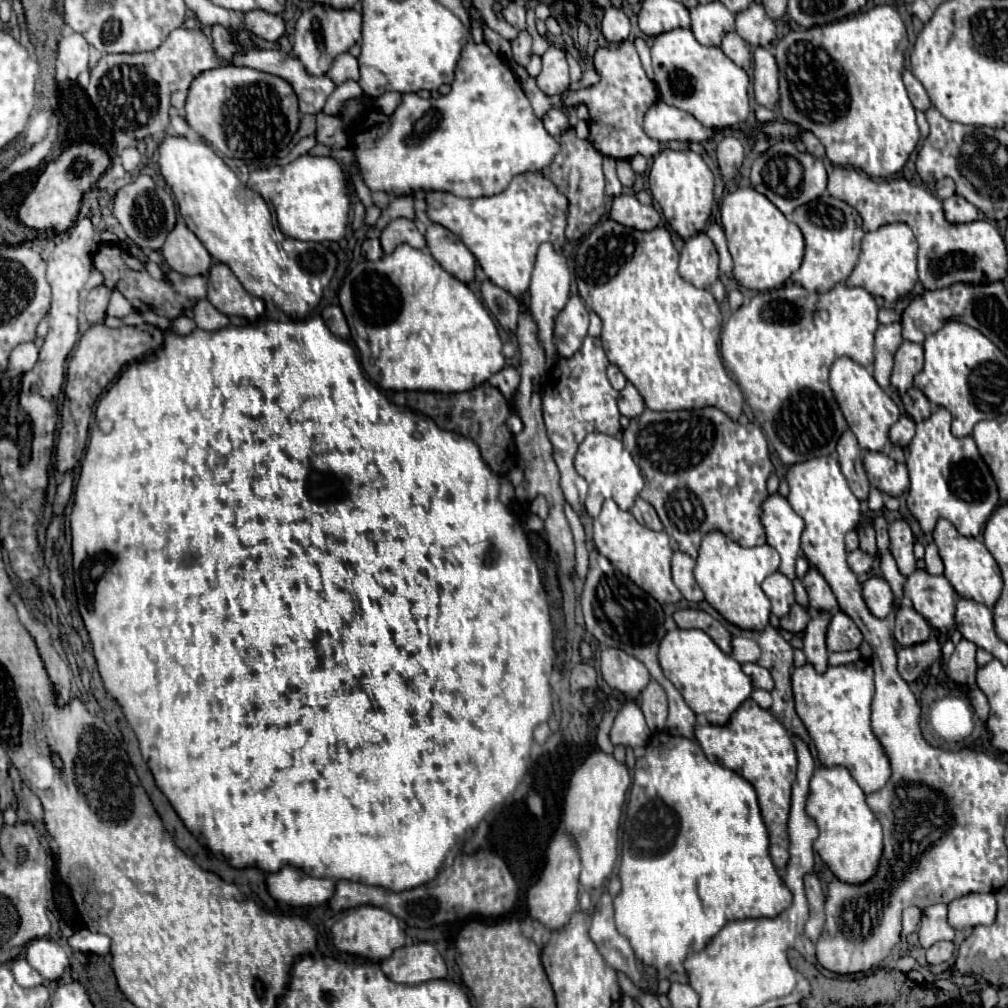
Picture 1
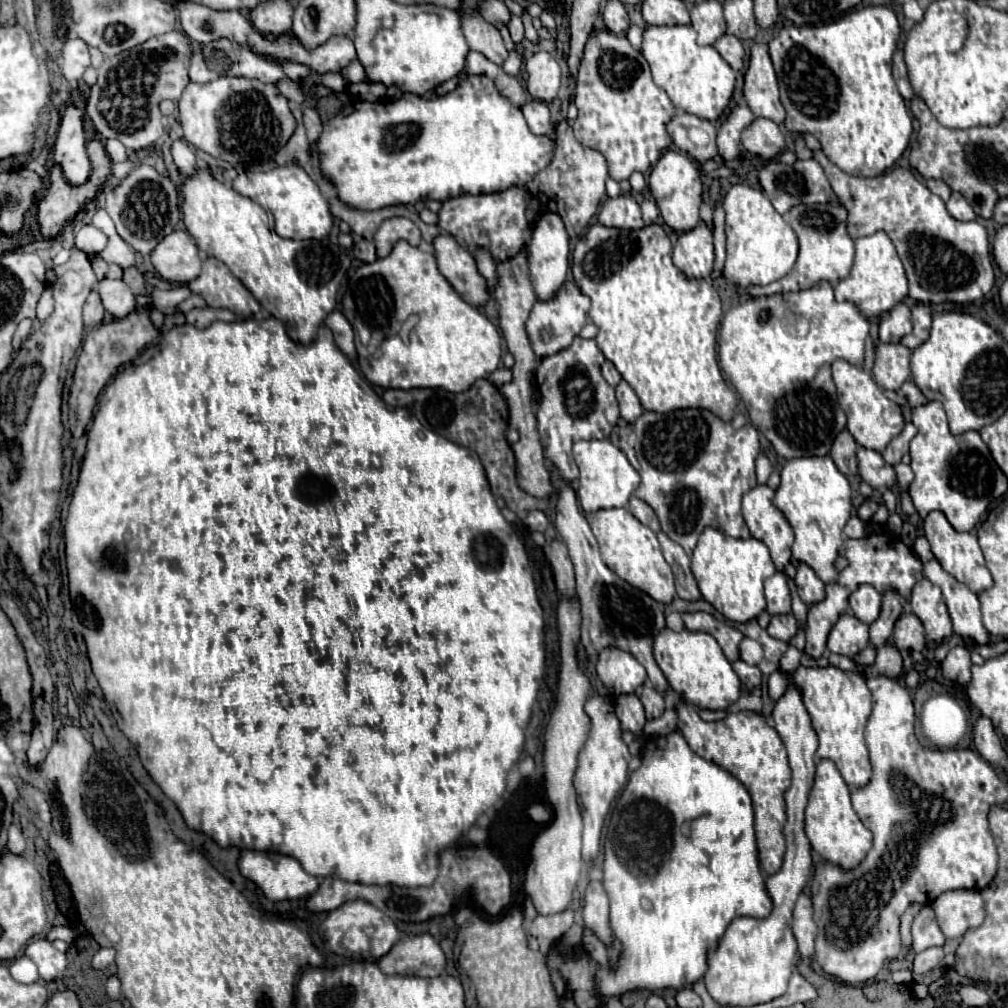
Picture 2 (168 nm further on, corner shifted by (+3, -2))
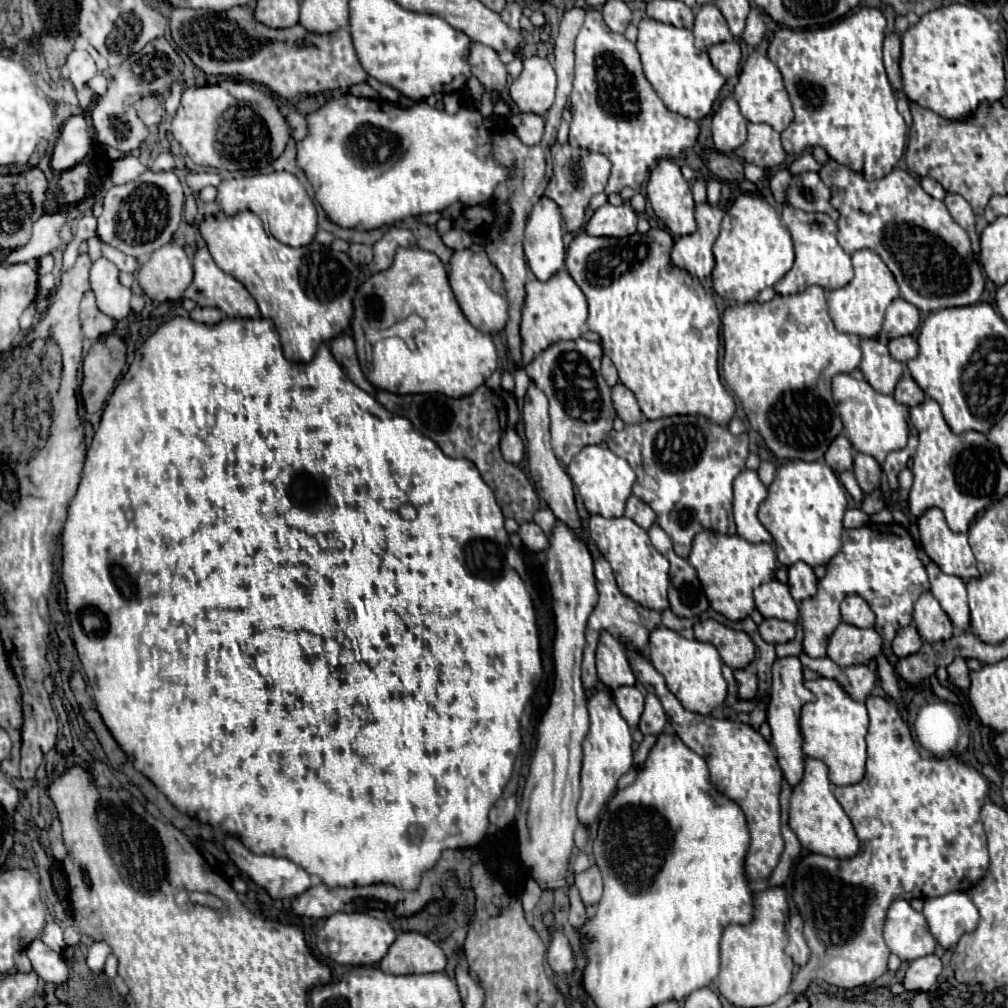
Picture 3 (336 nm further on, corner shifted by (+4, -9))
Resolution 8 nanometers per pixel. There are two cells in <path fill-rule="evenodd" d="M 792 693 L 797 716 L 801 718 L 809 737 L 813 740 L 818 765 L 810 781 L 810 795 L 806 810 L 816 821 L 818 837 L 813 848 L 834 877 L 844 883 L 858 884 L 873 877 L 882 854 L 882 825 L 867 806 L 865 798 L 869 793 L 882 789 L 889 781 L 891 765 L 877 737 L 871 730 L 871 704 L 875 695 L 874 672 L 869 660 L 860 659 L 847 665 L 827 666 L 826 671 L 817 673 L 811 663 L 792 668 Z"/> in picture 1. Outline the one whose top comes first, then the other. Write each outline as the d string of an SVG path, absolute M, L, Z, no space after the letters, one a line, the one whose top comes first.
M862 658L847 665L827 666L823 673L817 673L813 665L807 662L797 669L792 668L791 684L797 716L809 730L809 737L816 748L818 765L824 767L841 765L847 768L853 780L859 784L866 795L882 789L889 781L891 765L881 743L871 730L871 704L875 695L875 684L873 666L869 660Z
M817 765L810 781L806 810L816 821L818 837L813 848L834 877L844 883L858 884L873 877L882 854L882 825L867 806L866 794L841 765Z

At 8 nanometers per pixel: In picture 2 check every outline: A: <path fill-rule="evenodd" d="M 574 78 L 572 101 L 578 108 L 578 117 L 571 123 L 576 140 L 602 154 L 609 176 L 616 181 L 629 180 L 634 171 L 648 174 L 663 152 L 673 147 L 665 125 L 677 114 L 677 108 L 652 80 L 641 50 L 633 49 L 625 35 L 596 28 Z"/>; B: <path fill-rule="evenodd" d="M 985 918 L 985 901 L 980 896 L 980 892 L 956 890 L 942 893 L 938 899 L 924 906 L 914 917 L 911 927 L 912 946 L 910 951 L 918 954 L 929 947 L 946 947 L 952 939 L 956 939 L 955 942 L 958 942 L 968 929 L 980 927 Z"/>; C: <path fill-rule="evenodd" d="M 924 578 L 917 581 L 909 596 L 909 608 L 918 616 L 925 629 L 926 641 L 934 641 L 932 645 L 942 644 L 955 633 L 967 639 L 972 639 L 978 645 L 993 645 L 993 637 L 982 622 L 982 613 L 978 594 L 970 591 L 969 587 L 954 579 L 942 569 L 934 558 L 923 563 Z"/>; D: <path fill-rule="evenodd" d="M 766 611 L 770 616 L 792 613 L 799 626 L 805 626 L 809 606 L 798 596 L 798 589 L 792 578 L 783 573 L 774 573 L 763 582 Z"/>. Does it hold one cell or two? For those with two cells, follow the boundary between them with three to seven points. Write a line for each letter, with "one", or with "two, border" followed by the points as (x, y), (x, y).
A: one
B: two, border (929, 905), (935, 914), (939, 929), (948, 941)
C: two, border (924, 578), (926, 577), (936, 584), (941, 590), (954, 633)
D: two, border (786, 577), (789, 595), (791, 612)

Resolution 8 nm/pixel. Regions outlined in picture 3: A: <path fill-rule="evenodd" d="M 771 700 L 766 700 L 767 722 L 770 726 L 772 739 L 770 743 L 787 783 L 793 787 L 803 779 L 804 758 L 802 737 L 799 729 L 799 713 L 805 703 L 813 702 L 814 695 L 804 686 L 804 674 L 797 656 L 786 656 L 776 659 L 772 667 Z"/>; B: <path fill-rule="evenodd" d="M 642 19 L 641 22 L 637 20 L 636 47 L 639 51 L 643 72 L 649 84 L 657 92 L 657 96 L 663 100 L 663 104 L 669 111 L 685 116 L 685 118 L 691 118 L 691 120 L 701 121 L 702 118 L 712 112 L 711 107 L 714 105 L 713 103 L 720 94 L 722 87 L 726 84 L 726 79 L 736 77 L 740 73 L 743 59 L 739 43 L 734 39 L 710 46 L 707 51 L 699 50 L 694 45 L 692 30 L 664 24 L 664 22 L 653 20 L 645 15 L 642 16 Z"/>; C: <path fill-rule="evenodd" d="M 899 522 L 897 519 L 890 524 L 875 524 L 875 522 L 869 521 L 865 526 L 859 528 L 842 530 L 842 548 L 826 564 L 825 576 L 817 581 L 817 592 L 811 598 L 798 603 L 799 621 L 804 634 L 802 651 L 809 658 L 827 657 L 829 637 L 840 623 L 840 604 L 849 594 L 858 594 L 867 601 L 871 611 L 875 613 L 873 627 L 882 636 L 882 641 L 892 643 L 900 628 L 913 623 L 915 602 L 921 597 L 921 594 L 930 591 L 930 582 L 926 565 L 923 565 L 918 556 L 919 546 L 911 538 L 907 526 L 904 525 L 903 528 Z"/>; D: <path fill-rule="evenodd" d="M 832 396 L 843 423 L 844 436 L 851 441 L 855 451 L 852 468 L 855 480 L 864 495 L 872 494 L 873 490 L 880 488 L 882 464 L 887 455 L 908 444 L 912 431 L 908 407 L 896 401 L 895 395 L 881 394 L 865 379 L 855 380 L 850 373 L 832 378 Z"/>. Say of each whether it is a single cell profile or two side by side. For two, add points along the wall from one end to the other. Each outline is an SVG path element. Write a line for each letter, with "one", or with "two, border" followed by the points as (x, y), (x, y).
A: one
B: two, border (707, 51), (706, 54), (712, 65), (726, 78)
C: one
D: two, border (855, 452), (867, 453), (881, 465)

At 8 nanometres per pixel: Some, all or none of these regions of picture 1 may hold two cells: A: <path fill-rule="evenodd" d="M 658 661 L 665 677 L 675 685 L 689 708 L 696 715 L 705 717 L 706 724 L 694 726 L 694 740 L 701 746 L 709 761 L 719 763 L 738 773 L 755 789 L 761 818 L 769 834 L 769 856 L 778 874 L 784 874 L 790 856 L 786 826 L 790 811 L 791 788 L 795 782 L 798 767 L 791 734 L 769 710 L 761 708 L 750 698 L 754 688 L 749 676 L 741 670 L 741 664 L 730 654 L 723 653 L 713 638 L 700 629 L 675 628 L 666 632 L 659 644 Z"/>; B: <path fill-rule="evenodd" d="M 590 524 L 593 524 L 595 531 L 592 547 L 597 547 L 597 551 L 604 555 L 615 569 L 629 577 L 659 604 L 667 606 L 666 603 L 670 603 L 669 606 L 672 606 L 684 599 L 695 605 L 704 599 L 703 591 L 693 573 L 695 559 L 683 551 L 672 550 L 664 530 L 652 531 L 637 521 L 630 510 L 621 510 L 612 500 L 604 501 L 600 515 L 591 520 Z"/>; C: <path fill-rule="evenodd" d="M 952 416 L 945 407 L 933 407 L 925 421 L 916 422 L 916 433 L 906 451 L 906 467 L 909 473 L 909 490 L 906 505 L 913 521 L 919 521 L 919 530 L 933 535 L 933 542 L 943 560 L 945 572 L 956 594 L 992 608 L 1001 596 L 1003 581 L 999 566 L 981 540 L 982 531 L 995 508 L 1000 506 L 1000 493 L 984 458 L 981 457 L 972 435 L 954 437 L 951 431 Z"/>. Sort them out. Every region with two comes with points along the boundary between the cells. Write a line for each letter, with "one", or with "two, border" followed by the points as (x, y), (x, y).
A: two, border (749, 698), (723, 724), (706, 722)
B: two, border (673, 550), (669, 561), (671, 578), (683, 598)
C: two, border (932, 533), (931, 531), (936, 521), (940, 517), (944, 517), (962, 534), (980, 538)

